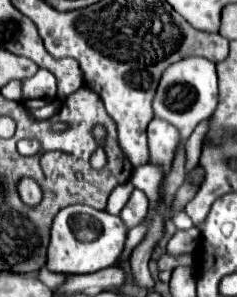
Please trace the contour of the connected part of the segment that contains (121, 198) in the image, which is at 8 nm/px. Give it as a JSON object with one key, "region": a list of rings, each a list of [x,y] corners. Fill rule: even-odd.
{"region":[[[125,183],[125,185],[115,187],[115,191],[111,191],[111,195],[109,195],[105,211],[109,211],[111,215],[119,215],[119,211],[125,207],[125,203],[127,203],[133,189],[135,189],[133,183]]]}

